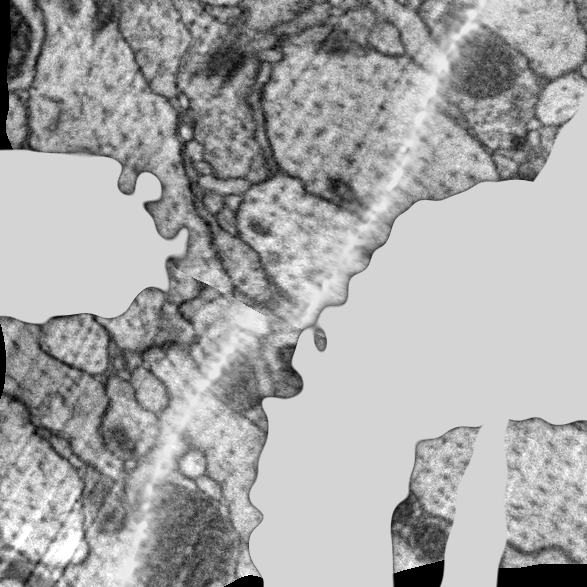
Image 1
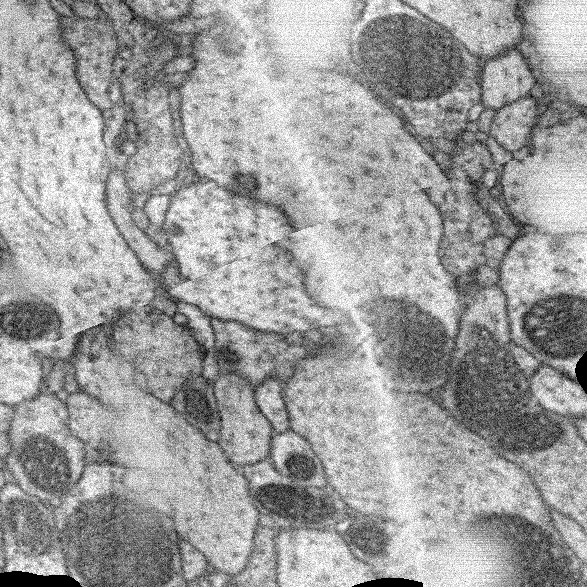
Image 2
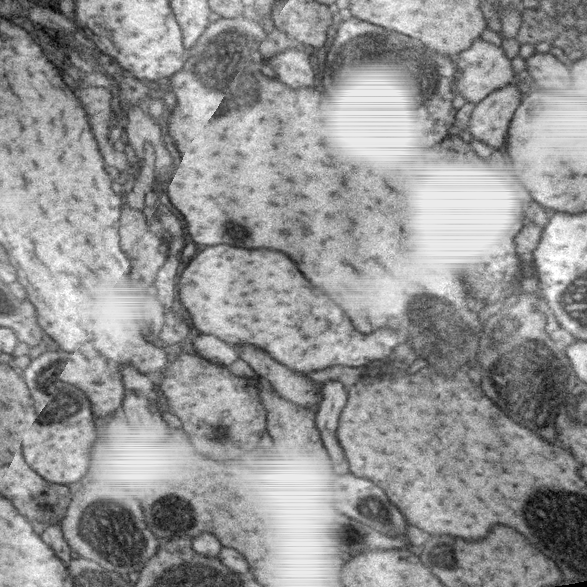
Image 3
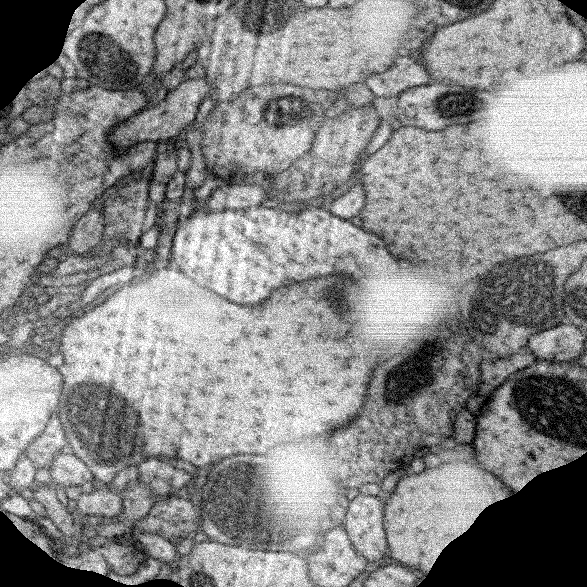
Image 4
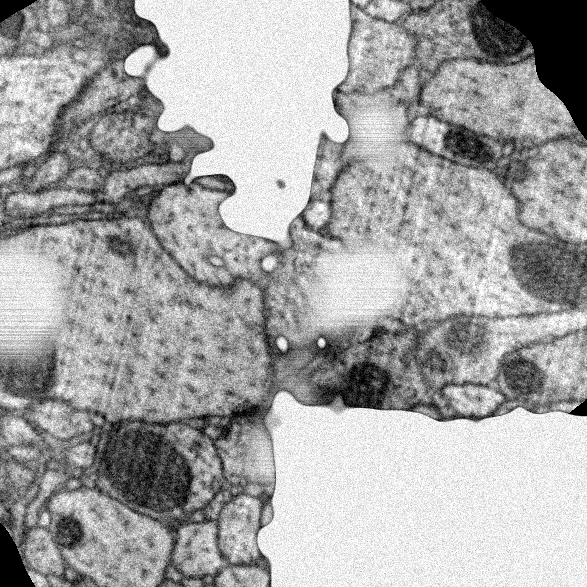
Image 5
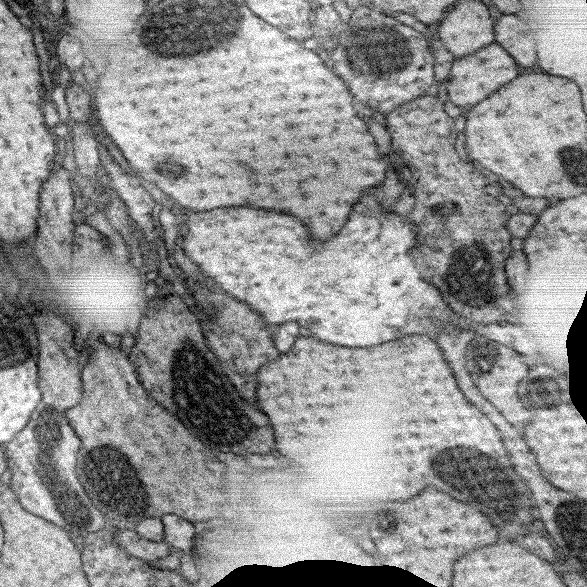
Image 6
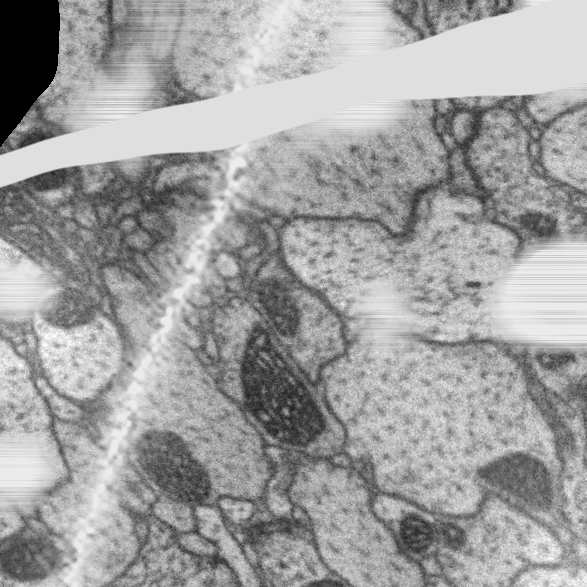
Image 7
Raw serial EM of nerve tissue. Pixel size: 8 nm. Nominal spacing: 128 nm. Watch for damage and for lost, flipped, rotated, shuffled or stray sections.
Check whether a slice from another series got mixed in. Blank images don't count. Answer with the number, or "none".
none

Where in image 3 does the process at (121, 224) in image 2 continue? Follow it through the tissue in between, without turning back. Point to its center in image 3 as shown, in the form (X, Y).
(131, 228)

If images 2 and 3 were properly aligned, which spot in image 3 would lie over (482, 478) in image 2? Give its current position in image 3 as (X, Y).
(539, 468)

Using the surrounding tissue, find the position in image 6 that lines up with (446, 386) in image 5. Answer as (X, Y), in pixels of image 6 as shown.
(502, 332)

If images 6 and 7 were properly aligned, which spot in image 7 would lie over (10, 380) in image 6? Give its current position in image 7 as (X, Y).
(83, 339)

